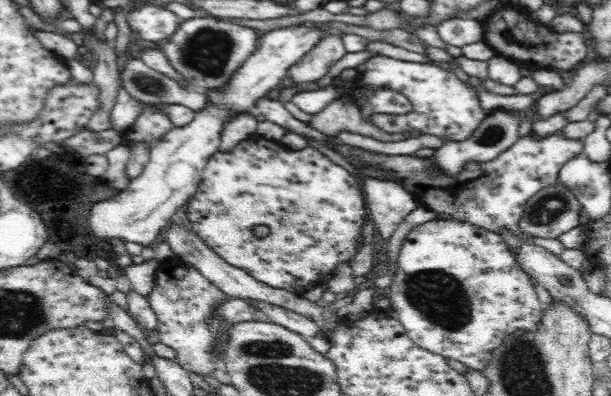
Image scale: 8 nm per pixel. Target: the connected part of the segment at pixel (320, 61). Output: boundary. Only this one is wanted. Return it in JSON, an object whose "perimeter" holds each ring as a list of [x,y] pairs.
{"perimeter":[[[340,37],[319,39],[318,45],[308,51],[302,59],[295,63],[287,73],[289,79],[300,86],[302,83],[322,79],[332,65],[346,55],[344,44]]]}

